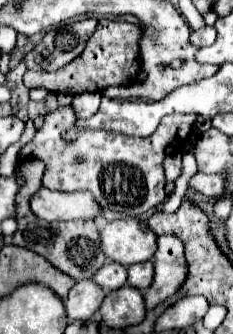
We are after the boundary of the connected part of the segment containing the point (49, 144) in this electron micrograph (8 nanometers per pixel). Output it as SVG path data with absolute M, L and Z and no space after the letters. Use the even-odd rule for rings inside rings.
M58 107L52 113L44 115L44 125L36 131L36 137L22 147L20 155L22 157L38 157L46 163L46 171L42 177L42 183L48 189L56 189L56 191L92 191L96 201L104 207L104 209L112 209L112 211L120 211L128 217L142 217L144 213L148 213L150 209L154 209L156 205L166 201L166 193L164 193L164 169L162 169L162 161L166 159L166 155L174 155L182 149L186 137L190 137L196 117L194 115L166 115L158 129L150 135L150 137L126 137L122 133L106 133L106 131L92 131L86 129L86 133L82 133L82 137L78 137L78 141L74 145L70 145L70 149L62 149L62 133L66 129L70 129L70 125L74 125L76 115L72 111L72 107Z

